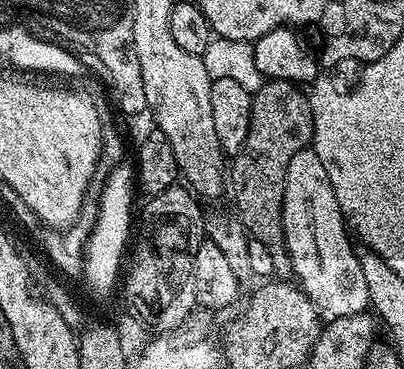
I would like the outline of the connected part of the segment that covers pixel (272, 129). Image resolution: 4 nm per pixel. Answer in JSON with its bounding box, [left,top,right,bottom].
[228,78,314,280]

